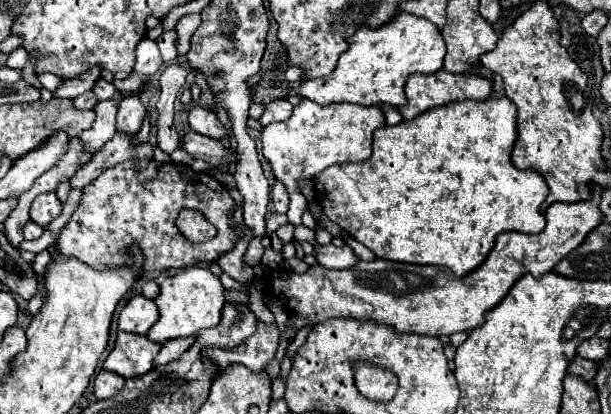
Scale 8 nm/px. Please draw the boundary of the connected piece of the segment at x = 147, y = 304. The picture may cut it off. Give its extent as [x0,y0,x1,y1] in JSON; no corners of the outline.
[118,295,158,333]

